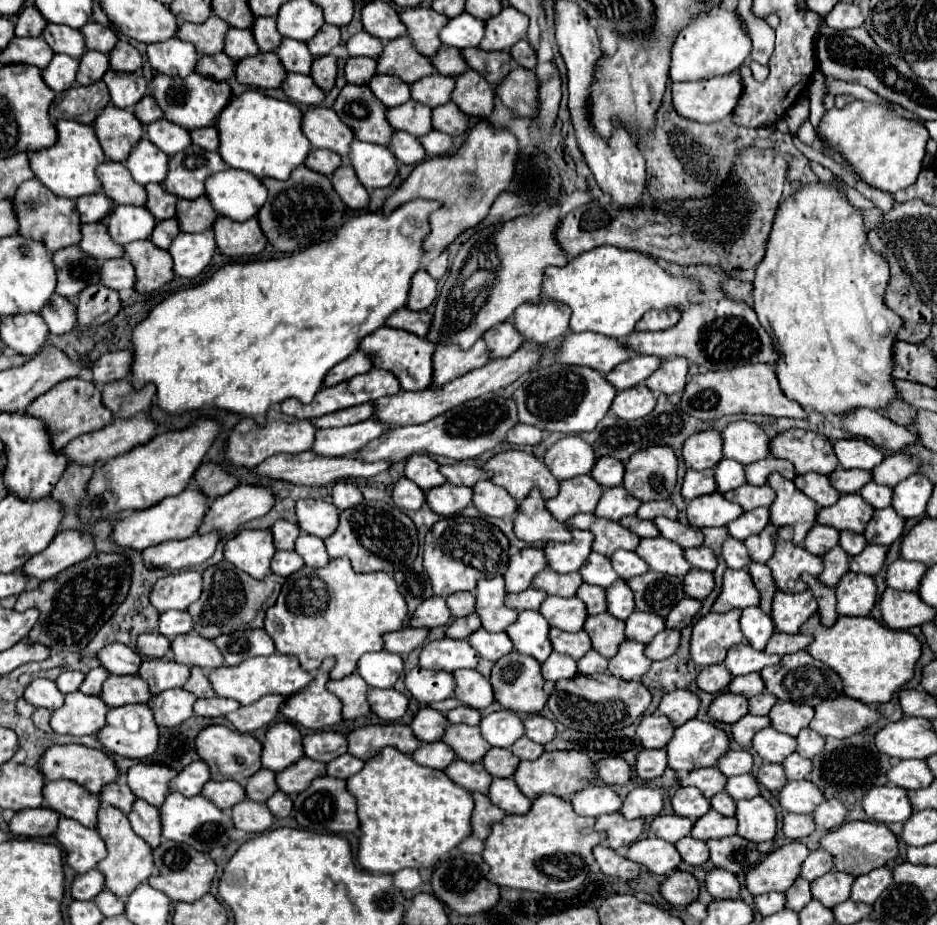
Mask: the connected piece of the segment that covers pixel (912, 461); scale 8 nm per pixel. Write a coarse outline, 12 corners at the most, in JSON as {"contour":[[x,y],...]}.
{"contour":[[885,456],[871,470],[873,482],[895,486],[919,468],[919,458]]}

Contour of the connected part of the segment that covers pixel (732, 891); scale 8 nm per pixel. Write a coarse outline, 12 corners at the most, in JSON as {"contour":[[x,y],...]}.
{"contour":[[721,868],[705,876],[715,900],[739,898],[739,880]]}

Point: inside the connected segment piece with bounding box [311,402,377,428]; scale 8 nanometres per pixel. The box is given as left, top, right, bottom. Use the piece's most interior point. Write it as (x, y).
(362, 412)

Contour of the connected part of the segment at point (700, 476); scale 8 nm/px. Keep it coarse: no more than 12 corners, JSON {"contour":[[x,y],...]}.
{"contour":[[687,470],[681,486],[685,502],[715,492],[713,472]]}

